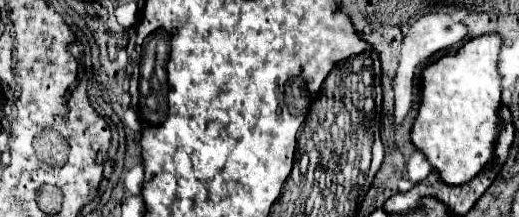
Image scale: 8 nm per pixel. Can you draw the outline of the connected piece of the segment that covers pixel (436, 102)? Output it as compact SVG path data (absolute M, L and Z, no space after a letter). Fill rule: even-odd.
M484 34L422 70L420 110L410 138L440 178L452 186L470 182L492 158L500 124L498 108L502 106L502 78L496 68L500 48L502 40L498 34Z

